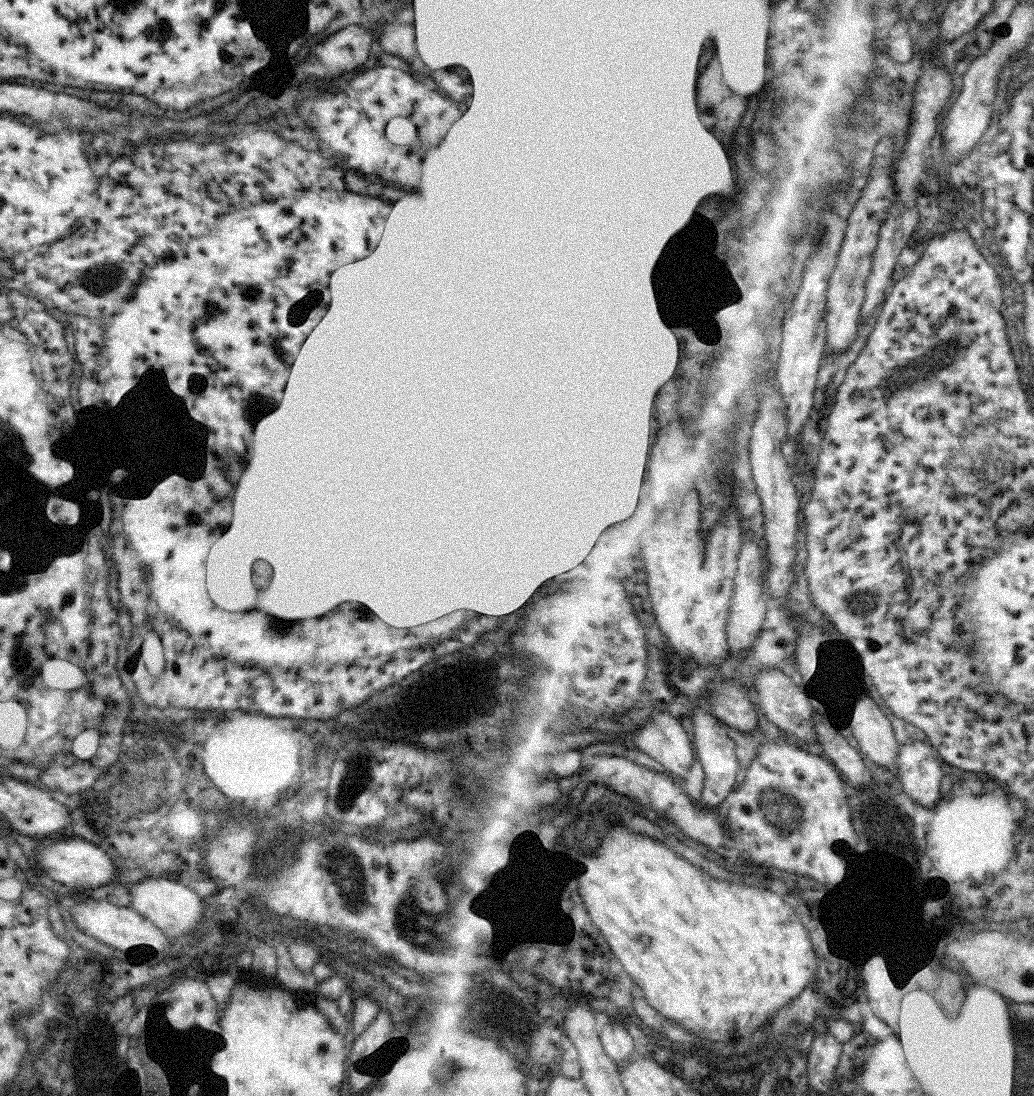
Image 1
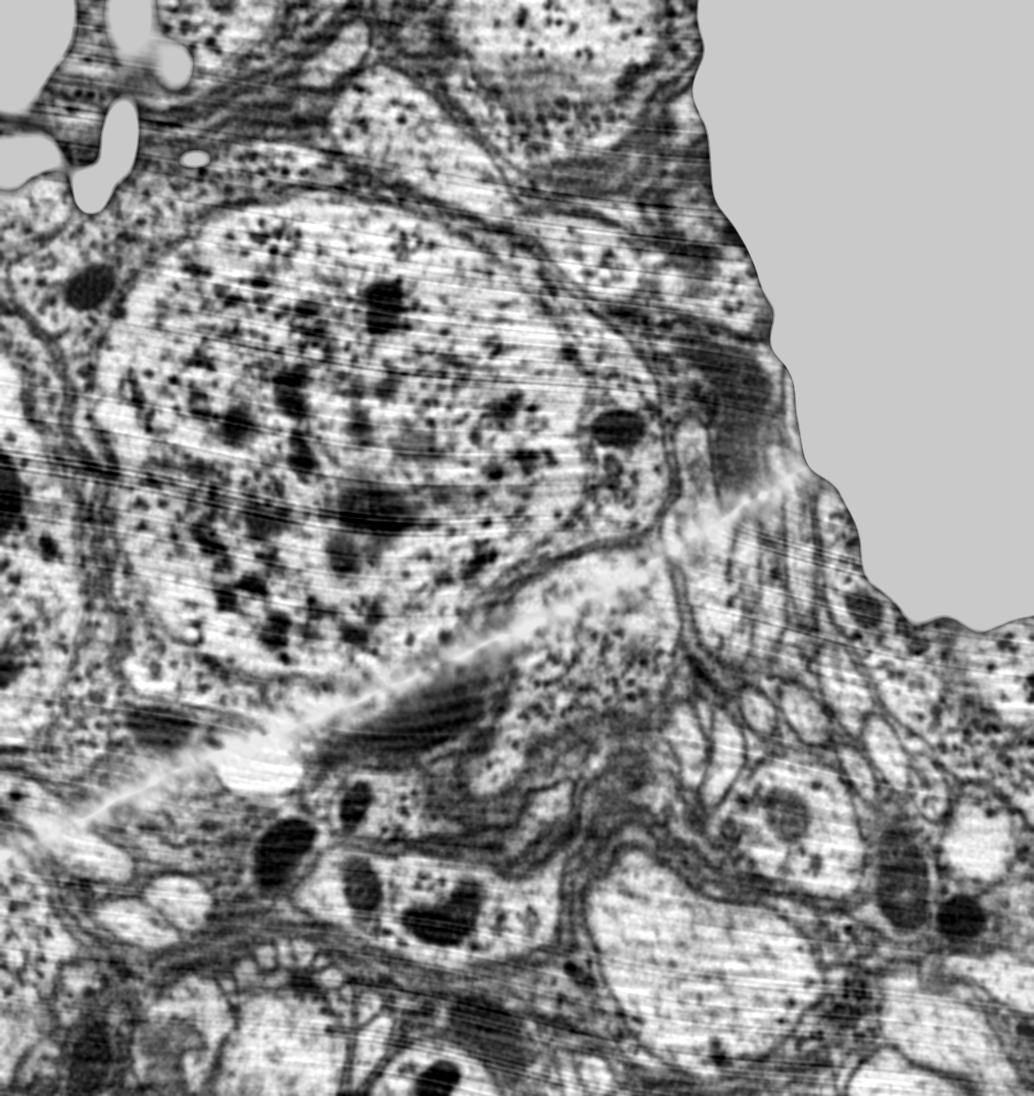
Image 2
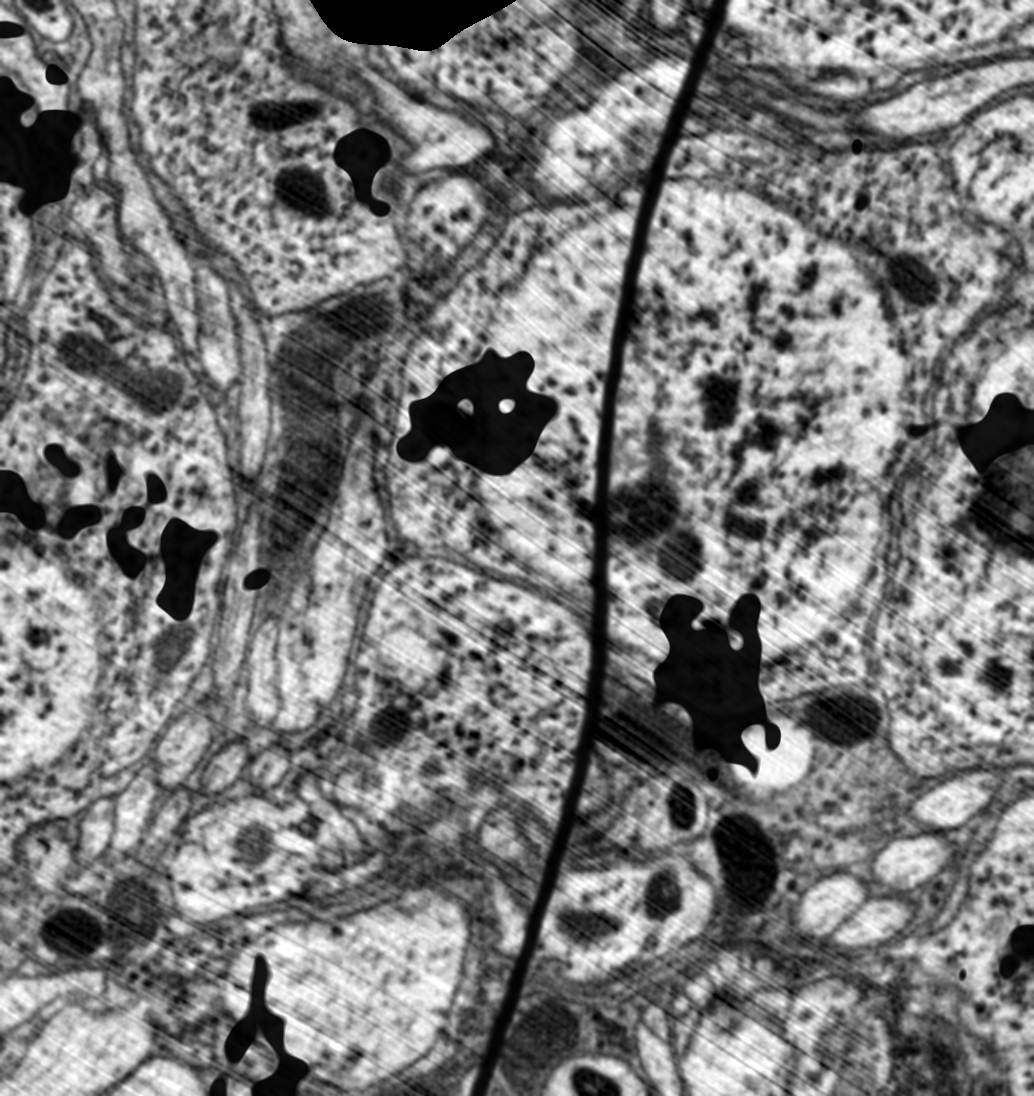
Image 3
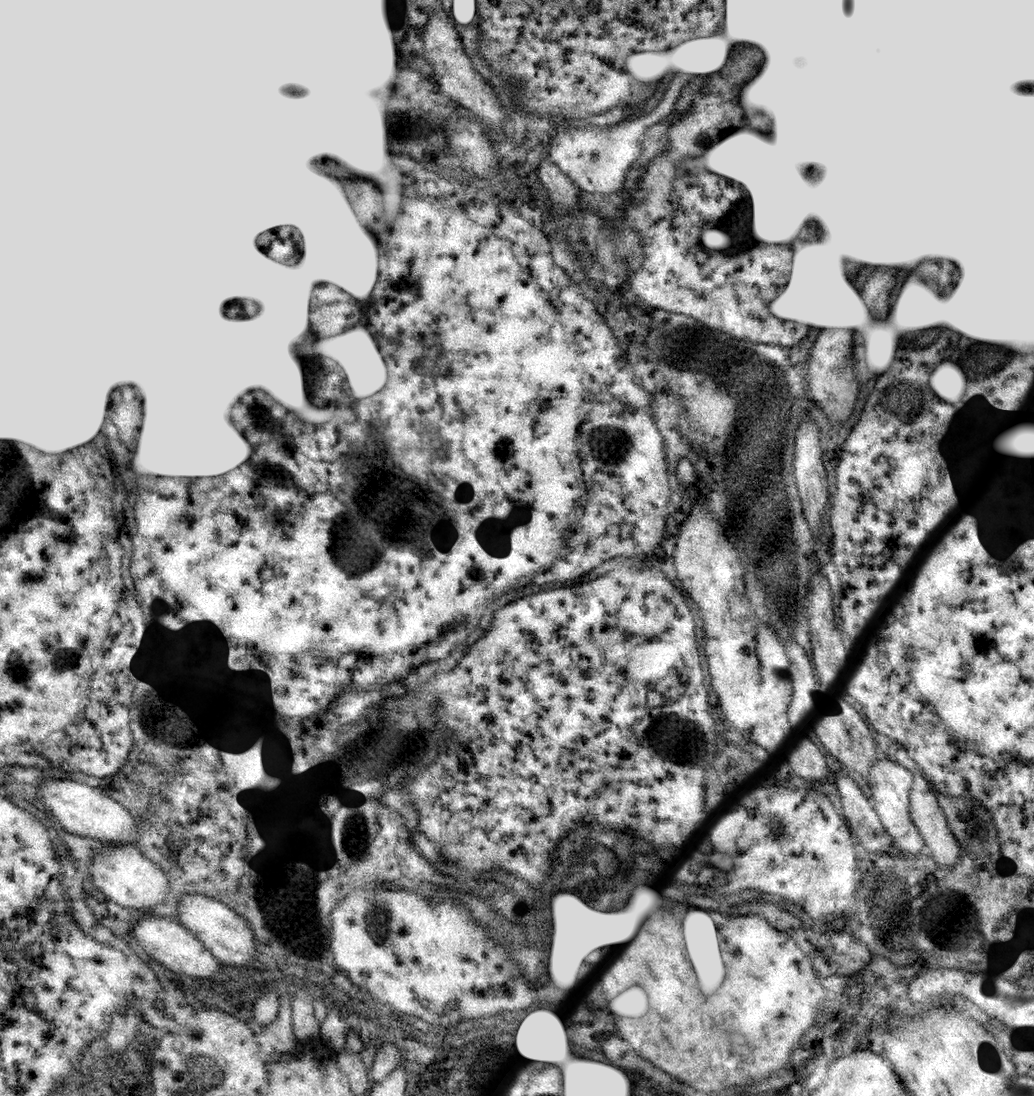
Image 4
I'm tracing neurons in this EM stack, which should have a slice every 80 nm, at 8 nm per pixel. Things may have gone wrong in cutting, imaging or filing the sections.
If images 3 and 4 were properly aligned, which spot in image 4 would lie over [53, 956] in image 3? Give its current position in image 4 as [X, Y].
[966, 944]

